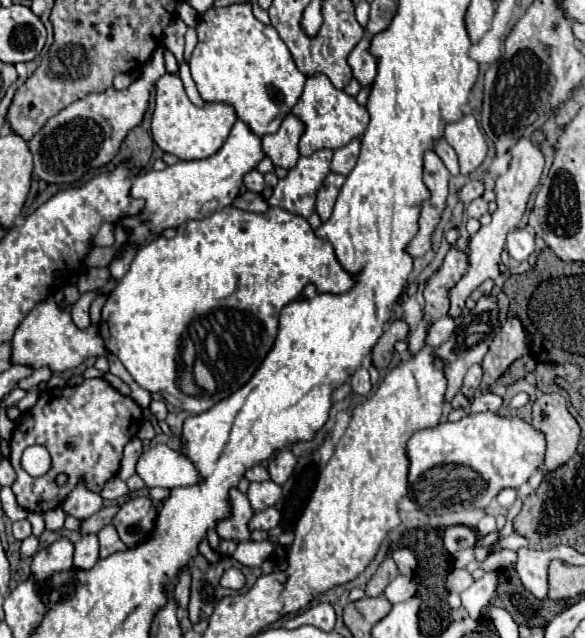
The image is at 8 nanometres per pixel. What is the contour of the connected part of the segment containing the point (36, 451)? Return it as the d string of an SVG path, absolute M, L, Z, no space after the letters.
M32 445L23 452L22 467L33 477L46 474L52 466L51 463L50 453L42 445Z

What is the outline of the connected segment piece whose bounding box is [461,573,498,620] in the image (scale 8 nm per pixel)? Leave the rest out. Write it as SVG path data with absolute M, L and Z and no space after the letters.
M486 573L482 579L474 581L474 585L470 589L466 589L462 593L461 601L464 609L468 611L468 615L474 620L478 620L481 616L481 609L488 605L490 597L494 595L498 581L496 581L496 573Z

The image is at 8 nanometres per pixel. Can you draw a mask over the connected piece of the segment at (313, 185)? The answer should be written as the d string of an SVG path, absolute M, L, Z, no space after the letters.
M320 149L308 157L300 157L298 165L278 181L272 197L268 199L268 205L282 207L302 217L310 217L314 211L316 193L330 173L330 159L330 149Z

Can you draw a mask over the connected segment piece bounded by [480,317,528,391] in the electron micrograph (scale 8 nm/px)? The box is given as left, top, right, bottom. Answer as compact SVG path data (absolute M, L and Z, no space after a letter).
M516 317L506 319L502 331L498 337L494 337L494 343L490 343L490 349L482 361L484 379L480 383L480 391L488 391L490 385L498 381L498 377L522 355L528 353L528 337L524 327Z

